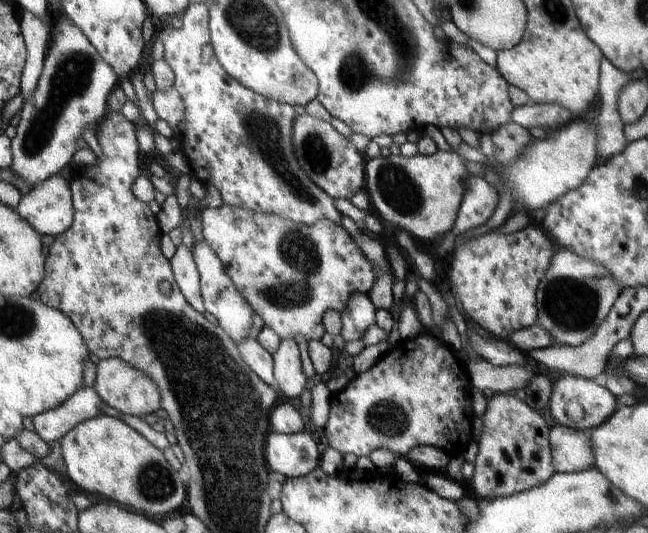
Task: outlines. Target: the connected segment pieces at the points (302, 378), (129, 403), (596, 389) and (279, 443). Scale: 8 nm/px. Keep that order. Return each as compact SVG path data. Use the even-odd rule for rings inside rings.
M282 339L273 354L273 369L284 396L290 400L300 398L307 378L302 370L300 352L294 339Z
M119 358L100 359L97 364L97 375L93 388L98 396L112 408L124 414L133 414L144 418L161 408L161 396L157 384L137 368L130 366Z
M565 375L552 385L547 404L558 425L578 431L602 424L616 408L616 397L605 387L592 380ZM576 402L584 410L581 420L572 421L566 414L566 404Z
M270 431L264 452L271 473L280 472L287 479L307 475L321 460L318 444L305 431L295 435Z

